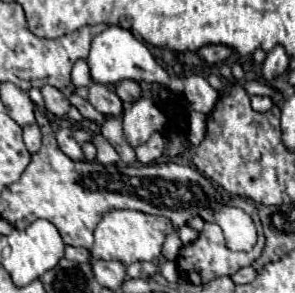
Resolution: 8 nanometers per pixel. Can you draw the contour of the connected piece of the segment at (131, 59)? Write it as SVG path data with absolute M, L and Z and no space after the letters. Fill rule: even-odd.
M110 25L106 31L102 31L100 35L94 37L92 41L92 49L90 49L90 55L88 55L88 65L90 65L90 71L92 71L92 79L96 83L102 83L102 85L116 85L118 81L122 79L132 79L132 81L148 81L148 83L158 83L158 85L164 85L168 87L174 95L182 95L182 101L188 105L188 91L198 91L198 95L194 93L192 95L192 103L198 101L200 107L210 107L214 105L214 99L218 97L218 91L216 95L212 95L212 87L208 85L208 81L202 81L202 77L170 77L152 57L152 53L146 49L146 45L136 39L132 35L132 31L128 29L122 29L118 25Z

